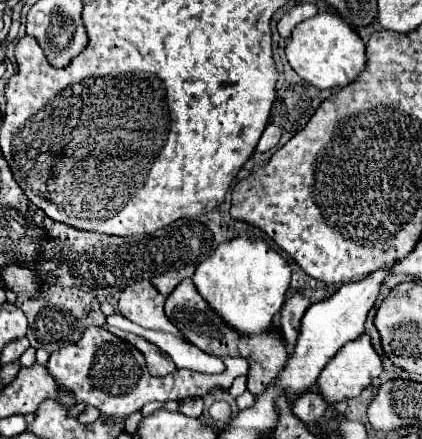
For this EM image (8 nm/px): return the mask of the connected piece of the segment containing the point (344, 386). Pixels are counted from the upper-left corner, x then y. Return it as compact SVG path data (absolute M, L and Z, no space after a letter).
M363 333L363 337L357 337L357 341L349 341L349 345L345 345L345 349L341 349L341 353L337 353L333 361L329 361L329 365L321 371L321 377L317 379L317 389L327 403L337 403L347 397L357 397L375 377L381 375L381 371L383 363L379 353L371 345L371 335Z

